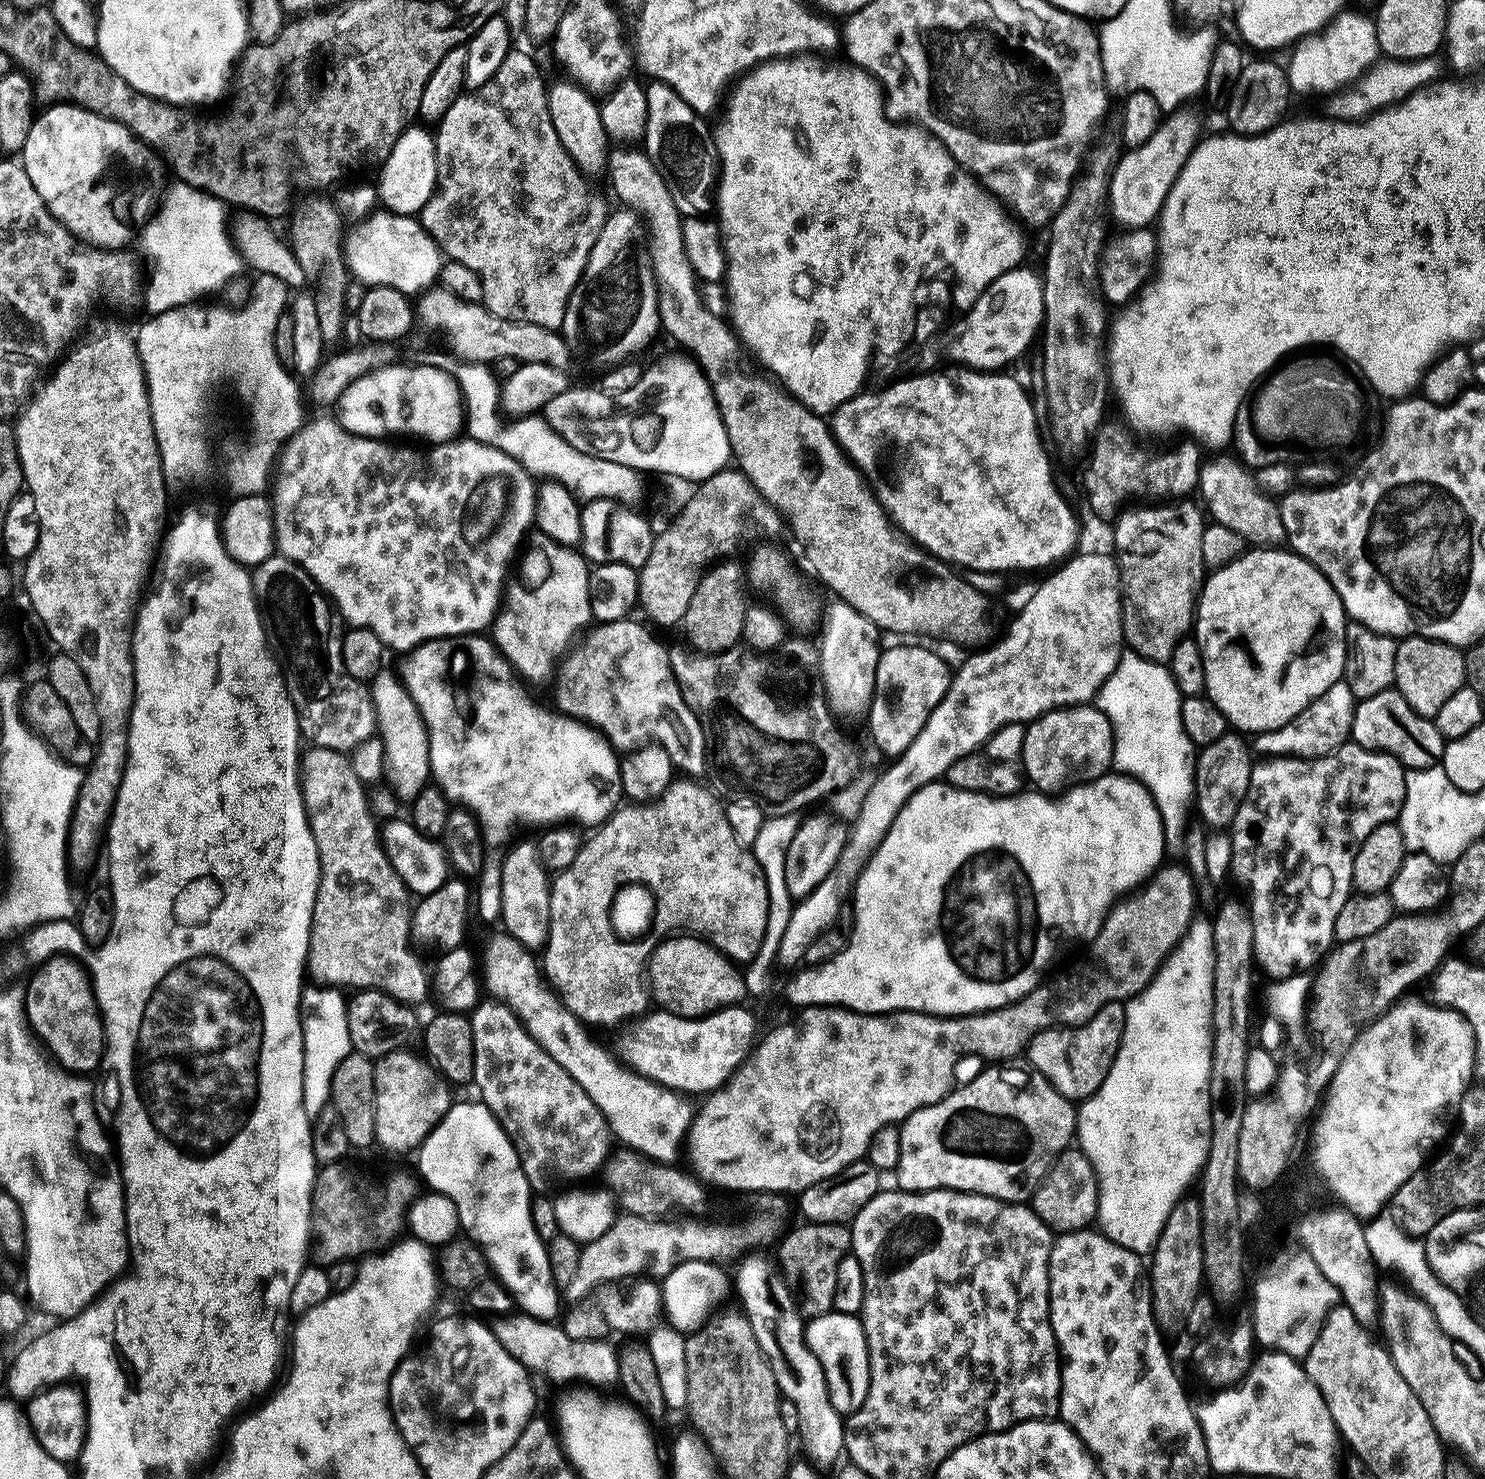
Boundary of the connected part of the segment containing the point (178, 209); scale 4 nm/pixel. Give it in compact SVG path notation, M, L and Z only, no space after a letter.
M176 182L164 206L158 212L156 224L143 227L148 233L144 246L158 262L158 274L150 294L152 304L146 309L152 314L156 305L160 306L160 312L165 312L167 308L195 303L194 294L210 286L221 289L240 267L238 250L226 234L223 201L186 183Z

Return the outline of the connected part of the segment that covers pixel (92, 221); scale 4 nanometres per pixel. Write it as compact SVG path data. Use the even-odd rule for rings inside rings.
M63 103L45 107L43 111L33 119L22 149L22 163L26 174L30 174L30 182L34 182L34 190L38 190L52 217L66 226L77 240L97 250L125 247L134 236L132 207L136 200L143 198L144 187L152 176L151 168L162 164L161 157L147 147L138 146L136 136L126 126L87 112L85 108Z

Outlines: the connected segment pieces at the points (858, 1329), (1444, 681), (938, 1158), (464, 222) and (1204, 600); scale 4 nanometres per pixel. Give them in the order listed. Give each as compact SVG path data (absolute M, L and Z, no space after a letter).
M833 1311L825 1316L813 1316L805 1324L808 1325L802 1329L802 1335L824 1371L830 1406L834 1406L841 1417L847 1418L860 1409L862 1402L866 1402L866 1394L870 1390L870 1366L864 1325L859 1315L847 1316Z
M1406 636L1396 645L1394 658L1394 685L1396 691L1410 702L1418 714L1435 718L1444 703L1466 684L1464 652L1453 644L1431 640L1425 636Z
M1008 1062L1003 1066L988 1066L985 1072L980 1072L969 1084L953 1087L952 1092L946 1098L934 1102L925 1108L919 1108L914 1114L910 1114L899 1125L900 1129L900 1160L896 1163L894 1177L901 1189L906 1192L933 1192L935 1188L950 1188L953 1192L976 1192L980 1196L993 1196L999 1200L1005 1200L1007 1204L1023 1204L1031 1201L1033 1194L1048 1174L1048 1169L1055 1164L1060 1153L1073 1143L1076 1134L1076 1118L1078 1108L1071 1100L1067 1100L1054 1085L1046 1079L1036 1068L1025 1066L1020 1062Z
M513 48L506 54L502 66L498 66L498 74L490 78L490 82L481 88L465 91L441 117L437 132L434 132L436 141L436 191L426 202L426 206L418 214L421 226L436 242L436 247L449 261L456 261L462 266L469 267L481 280L483 305L498 318L519 324L542 326L544 329L559 331L563 327L565 308L568 305L569 295L580 280L588 261L590 250L598 240L602 226L605 224L606 209L602 203L590 196L588 186L580 174L578 164L567 154L561 144L552 124L548 104L548 86L540 74L540 70L533 58L519 48Z
M1280 546L1253 547L1245 551L1234 562L1215 569L1205 579L1204 586L1200 590L1200 598L1196 606L1196 619L1194 621L1194 639L1200 645L1202 662L1205 666L1204 692L1212 705L1224 715L1227 723L1233 729L1241 733L1246 732L1274 732L1279 733L1296 715L1304 710L1320 695L1326 694L1330 686L1334 686L1344 674L1346 666L1346 654L1348 653L1348 626L1350 620L1342 606L1342 598L1330 586L1330 582L1317 570L1309 560L1304 560L1291 550L1285 550Z

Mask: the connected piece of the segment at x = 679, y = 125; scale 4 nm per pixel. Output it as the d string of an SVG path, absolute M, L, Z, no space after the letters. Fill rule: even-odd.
M652 82L646 91L648 121L642 141L643 151L665 180L681 217L711 213L714 185L718 180L718 157L713 133L704 125L705 117L694 111L669 84Z

